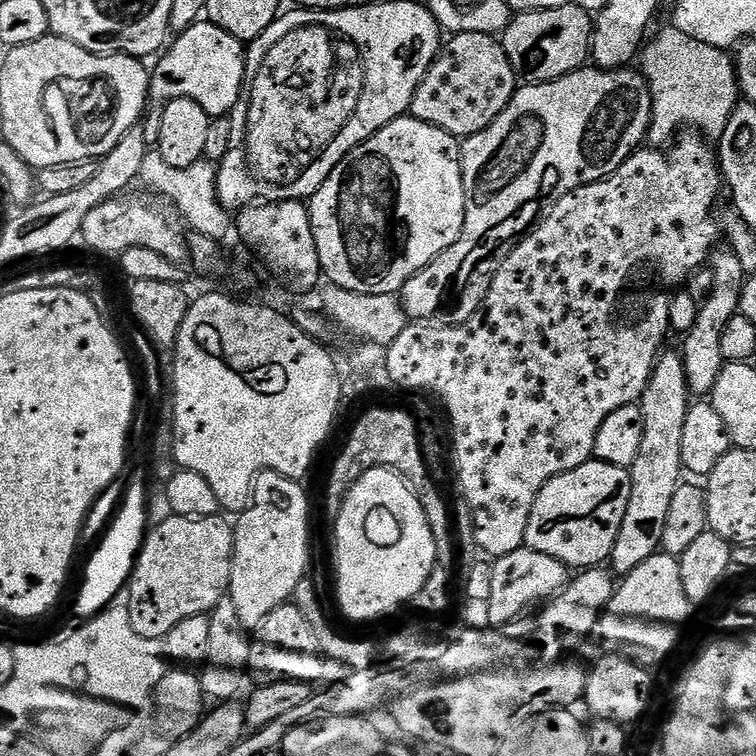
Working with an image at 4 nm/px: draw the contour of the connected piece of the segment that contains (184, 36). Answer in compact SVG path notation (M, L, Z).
M211 22L194 23L175 39L171 41L172 49L170 44L155 61L156 69L151 69L151 99L156 102L177 98L193 100L202 106L202 110L206 110L209 118L227 117L236 109L236 103L244 92L245 41L234 38L234 34L226 34L226 30Z

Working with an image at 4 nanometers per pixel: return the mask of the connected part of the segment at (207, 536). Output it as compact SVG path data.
M223 515L214 516L177 516L167 517L156 529L154 527L145 535L140 547L139 556L132 568L131 579L126 590L130 594L130 626L134 626L134 634L142 634L142 638L163 640L164 635L178 622L186 618L203 616L211 613L219 600L225 599L230 582L230 566L232 565L233 525L223 520Z

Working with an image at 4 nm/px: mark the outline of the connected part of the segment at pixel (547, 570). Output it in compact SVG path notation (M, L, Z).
M527 546L514 550L514 554L495 557L490 578L490 598L486 601L487 623L492 626L511 624L533 606L551 600L564 589L569 579L570 569L567 564L558 562L558 558L550 558L550 554L542 554Z

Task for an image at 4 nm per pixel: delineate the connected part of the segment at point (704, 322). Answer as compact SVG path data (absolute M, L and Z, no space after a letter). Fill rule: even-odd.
M731 250L720 251L713 251L710 257L712 289L705 300L699 301L698 318L694 318L694 326L683 333L684 348L679 349L680 357L684 360L684 377L688 383L688 391L696 398L707 397L714 390L714 382L718 382L718 374L724 368L726 362L722 358L722 330L726 330L726 322L730 322L730 318L739 313L742 286L746 279L735 254Z

